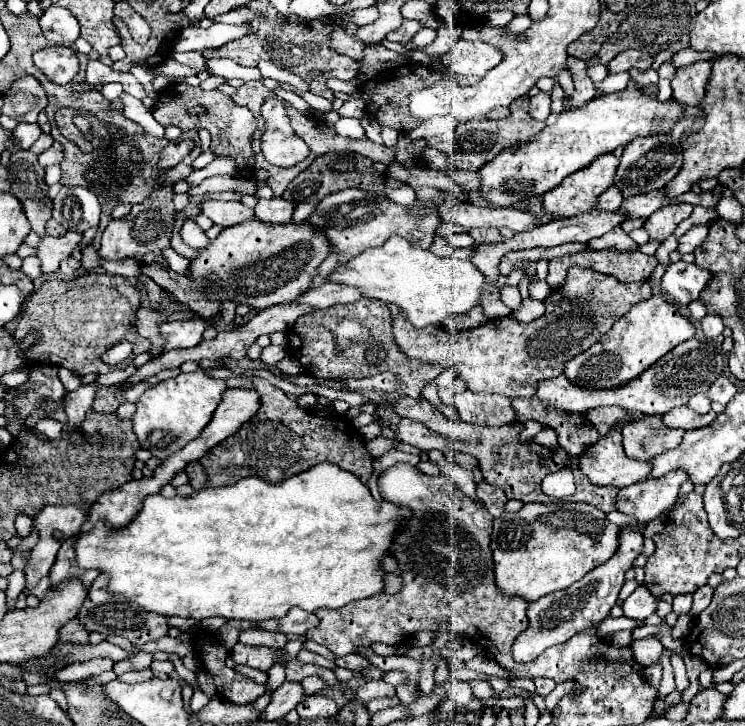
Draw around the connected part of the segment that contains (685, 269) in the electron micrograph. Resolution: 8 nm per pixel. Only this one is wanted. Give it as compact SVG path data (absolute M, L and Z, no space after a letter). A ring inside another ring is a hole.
M679 260L667 266L661 280L661 288L679 308L685 308L689 302L699 298L711 278L713 272Z

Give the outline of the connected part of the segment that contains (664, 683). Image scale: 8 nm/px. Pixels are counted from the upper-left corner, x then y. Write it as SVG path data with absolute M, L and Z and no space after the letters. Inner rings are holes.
M663 654L661 656L661 664L663 664L663 678L659 682L659 688L657 688L657 700L659 698L665 698L667 694L671 694L675 690L675 682L673 682L673 668L671 668L671 662L669 658Z

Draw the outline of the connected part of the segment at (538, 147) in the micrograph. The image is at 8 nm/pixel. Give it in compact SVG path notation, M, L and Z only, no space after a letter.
M631 80L623 92L597 96L597 100L589 100L585 108L563 110L557 122L543 128L533 140L503 150L495 160L487 162L479 170L479 190L483 198L495 206L511 206L527 200L529 196L545 194L571 172L585 168L597 156L613 152L617 146L625 146L637 136L671 134L683 112L685 106L677 104L677 100L671 98L667 102L659 102L655 94L647 96L641 86Z

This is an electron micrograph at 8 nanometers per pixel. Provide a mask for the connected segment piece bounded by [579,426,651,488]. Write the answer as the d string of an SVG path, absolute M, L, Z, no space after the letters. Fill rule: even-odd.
M611 426L605 436L583 452L579 468L597 486L627 488L649 478L651 462L627 458L621 446L621 432Z

